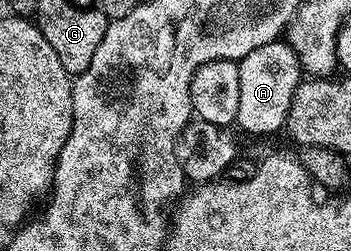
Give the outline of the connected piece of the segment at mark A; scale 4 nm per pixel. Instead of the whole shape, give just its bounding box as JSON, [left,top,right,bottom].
[236,39,303,136]

